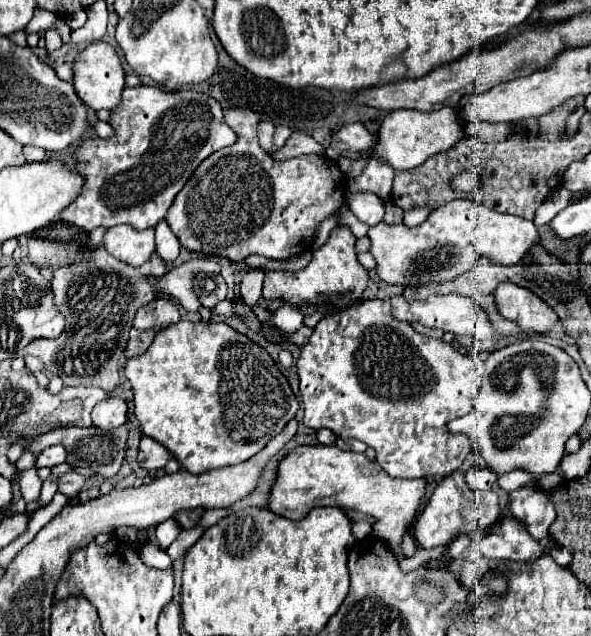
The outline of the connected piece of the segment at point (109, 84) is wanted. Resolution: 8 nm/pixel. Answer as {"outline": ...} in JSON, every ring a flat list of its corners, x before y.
{"outline":[[91,42,87,48,79,50,73,58,73,88,85,106,93,110,111,110,121,102,121,92,125,86,125,72,115,54,113,46,107,42]]}

